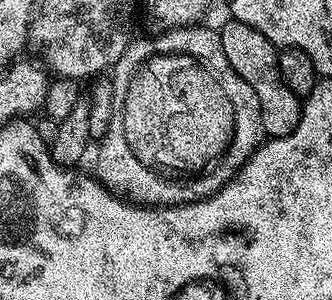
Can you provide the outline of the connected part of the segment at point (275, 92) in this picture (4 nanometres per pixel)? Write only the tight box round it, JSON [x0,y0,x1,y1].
[219,19,302,138]

